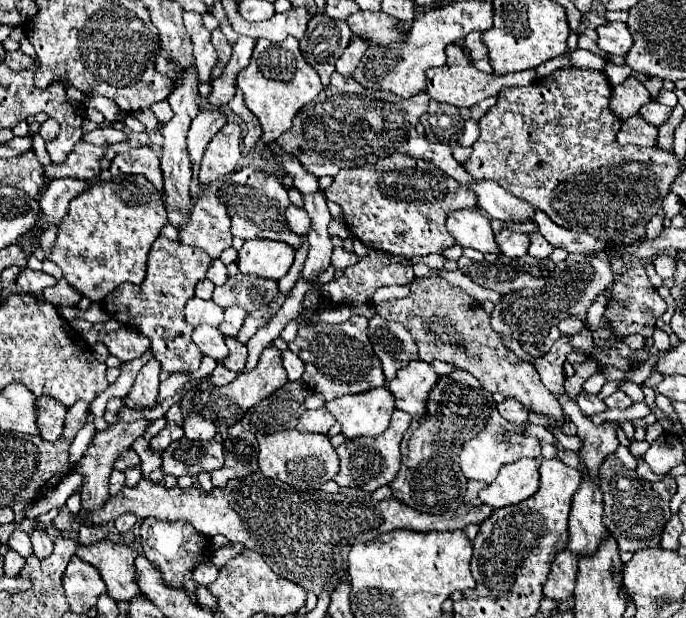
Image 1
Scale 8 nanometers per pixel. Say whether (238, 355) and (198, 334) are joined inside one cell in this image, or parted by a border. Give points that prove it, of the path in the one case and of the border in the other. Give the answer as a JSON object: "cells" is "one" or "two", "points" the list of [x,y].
{"cells":"two","points":[[222,362],[223,359],[225,359],[225,357],[229,356],[230,353],[225,341],[225,336]]}

